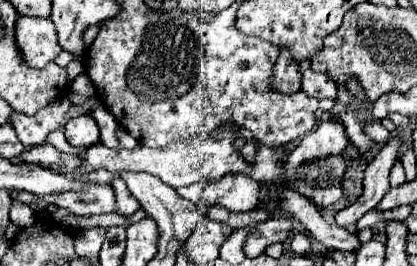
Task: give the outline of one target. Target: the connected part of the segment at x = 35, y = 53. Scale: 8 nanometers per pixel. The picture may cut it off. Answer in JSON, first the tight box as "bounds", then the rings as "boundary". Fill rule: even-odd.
{"bounds":[16,17,62,67],"boundary":[[[20,17],[16,37],[26,63],[32,67],[44,67],[62,51],[50,17]]]}

